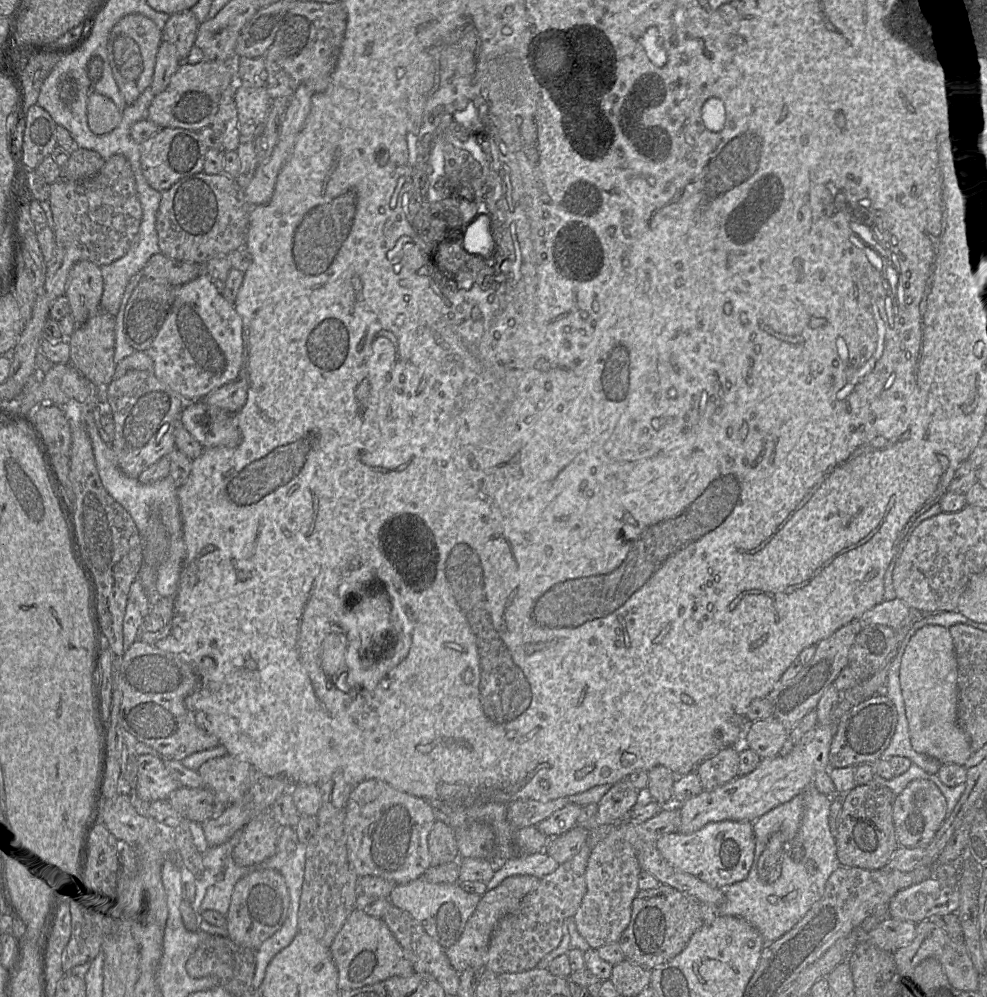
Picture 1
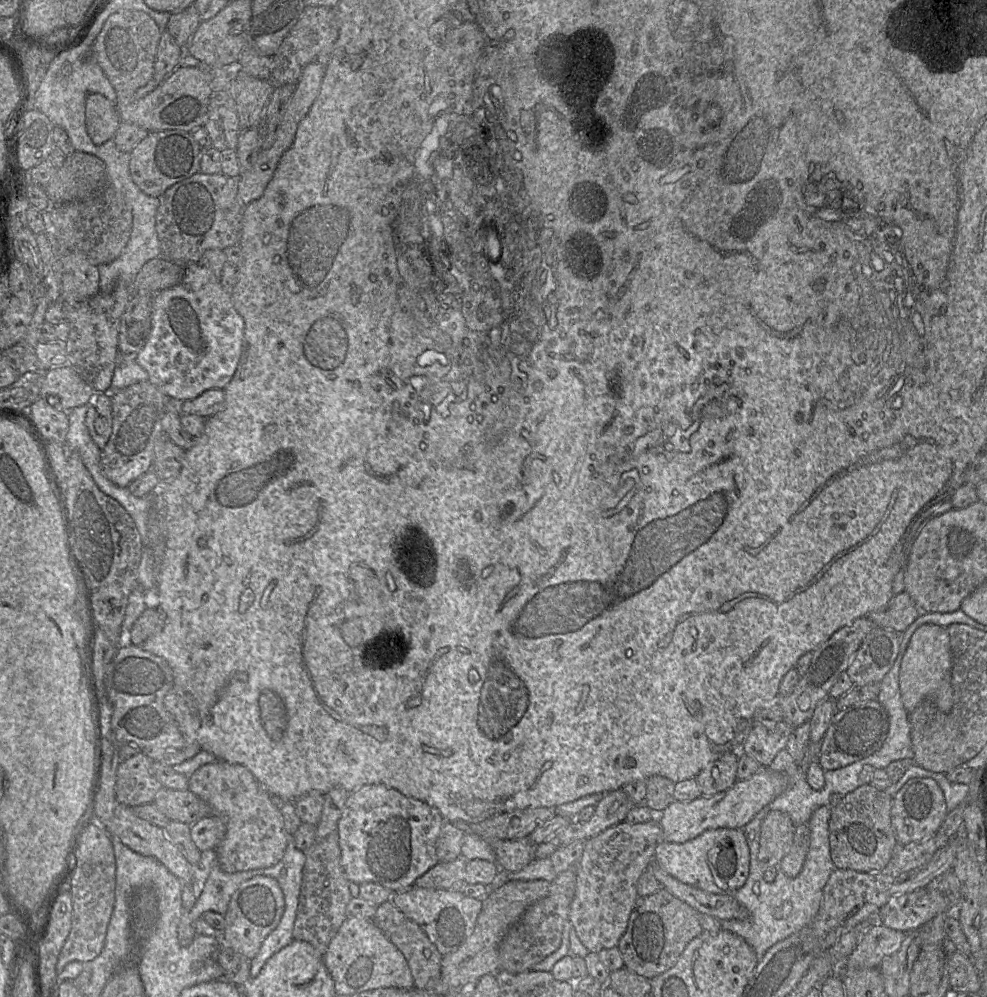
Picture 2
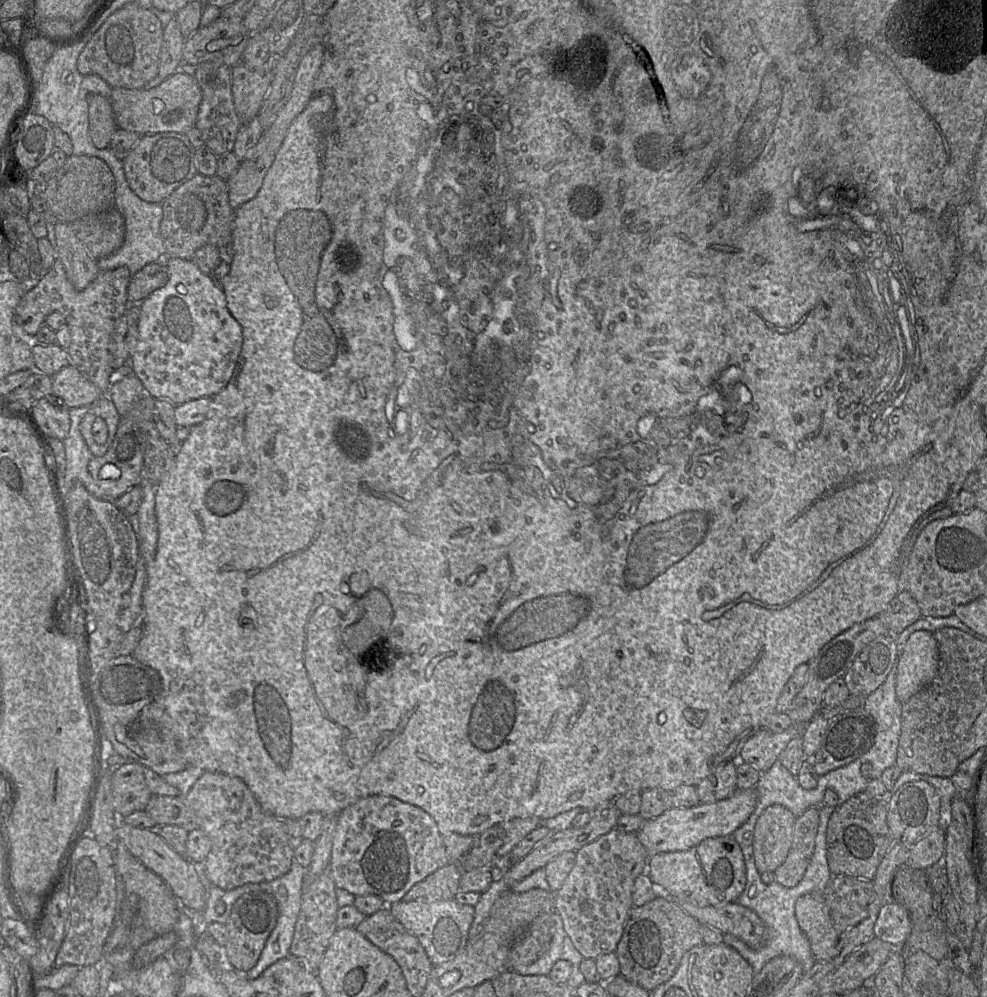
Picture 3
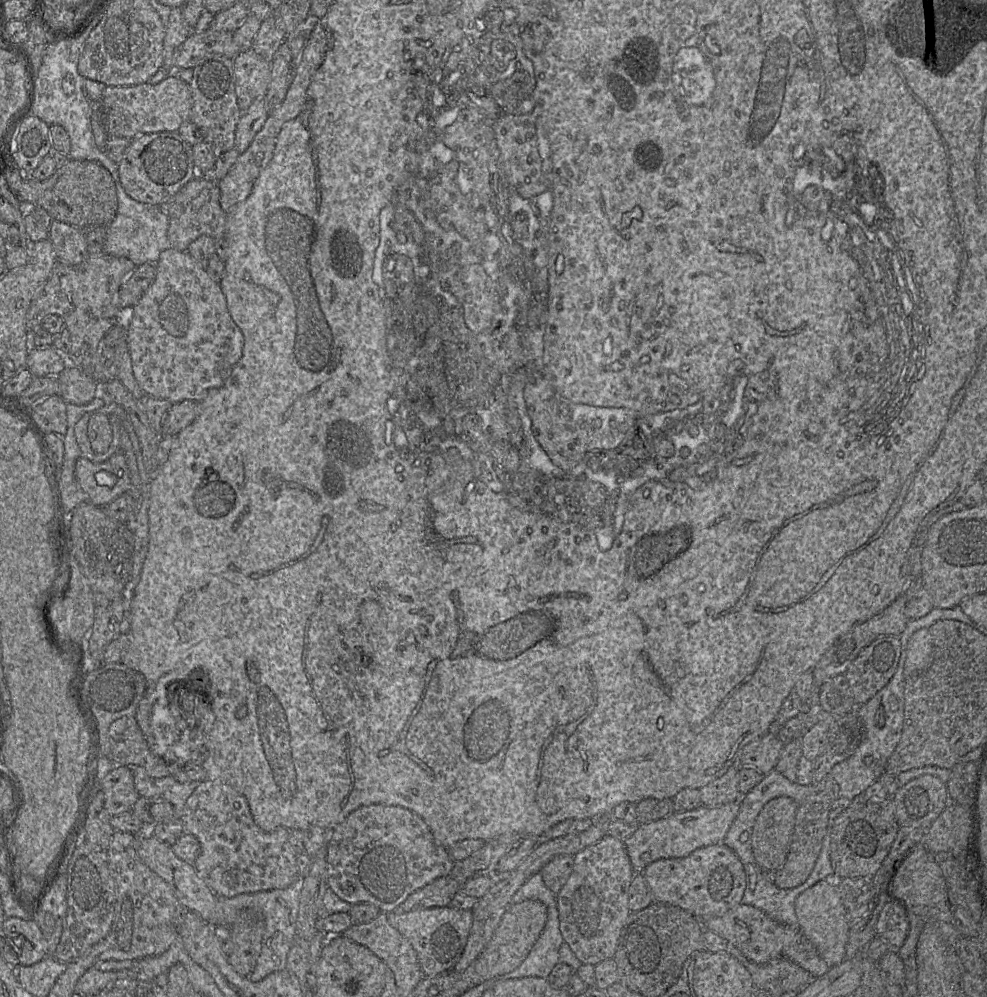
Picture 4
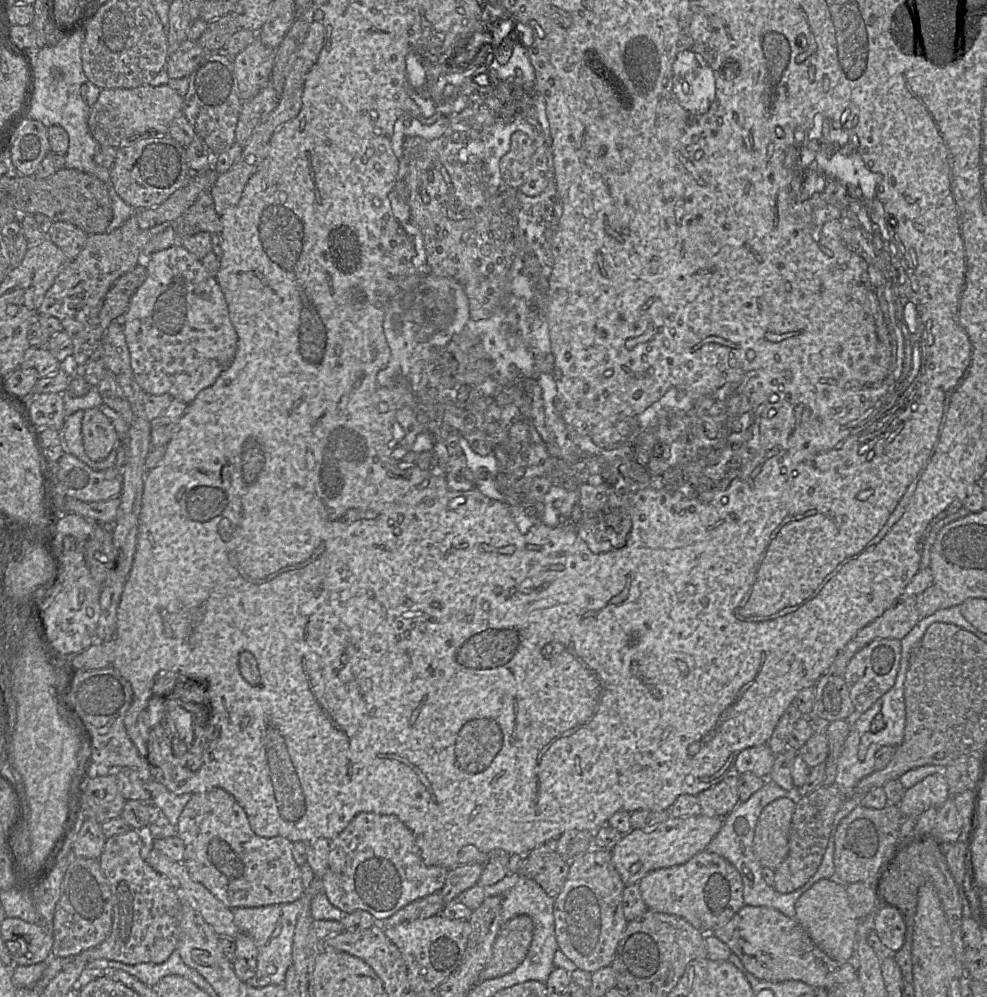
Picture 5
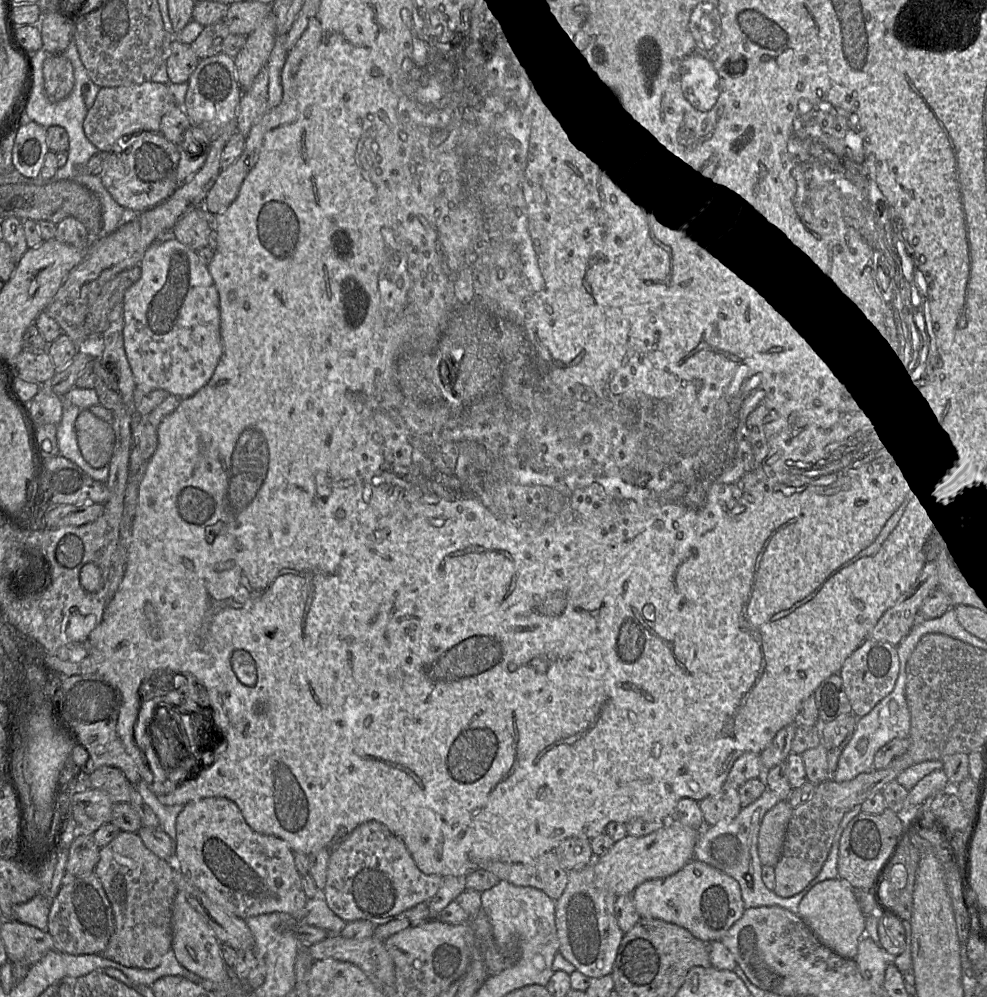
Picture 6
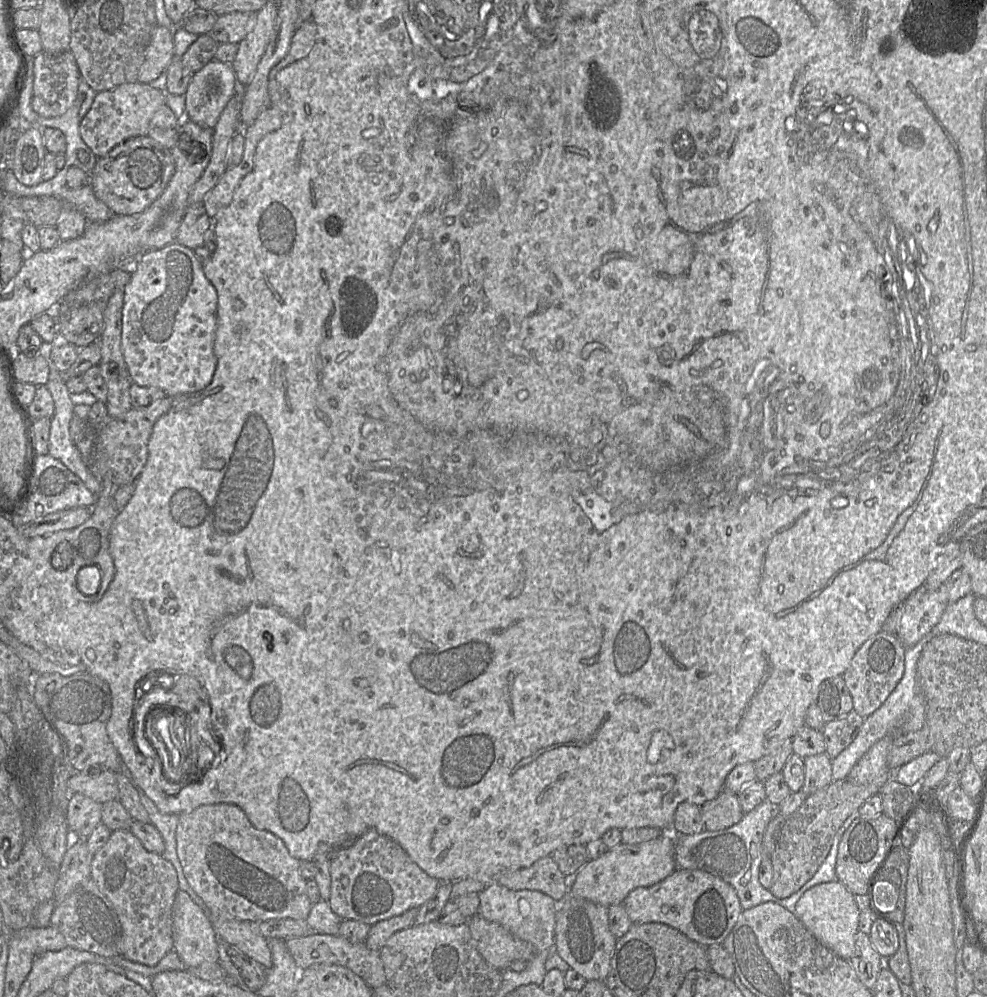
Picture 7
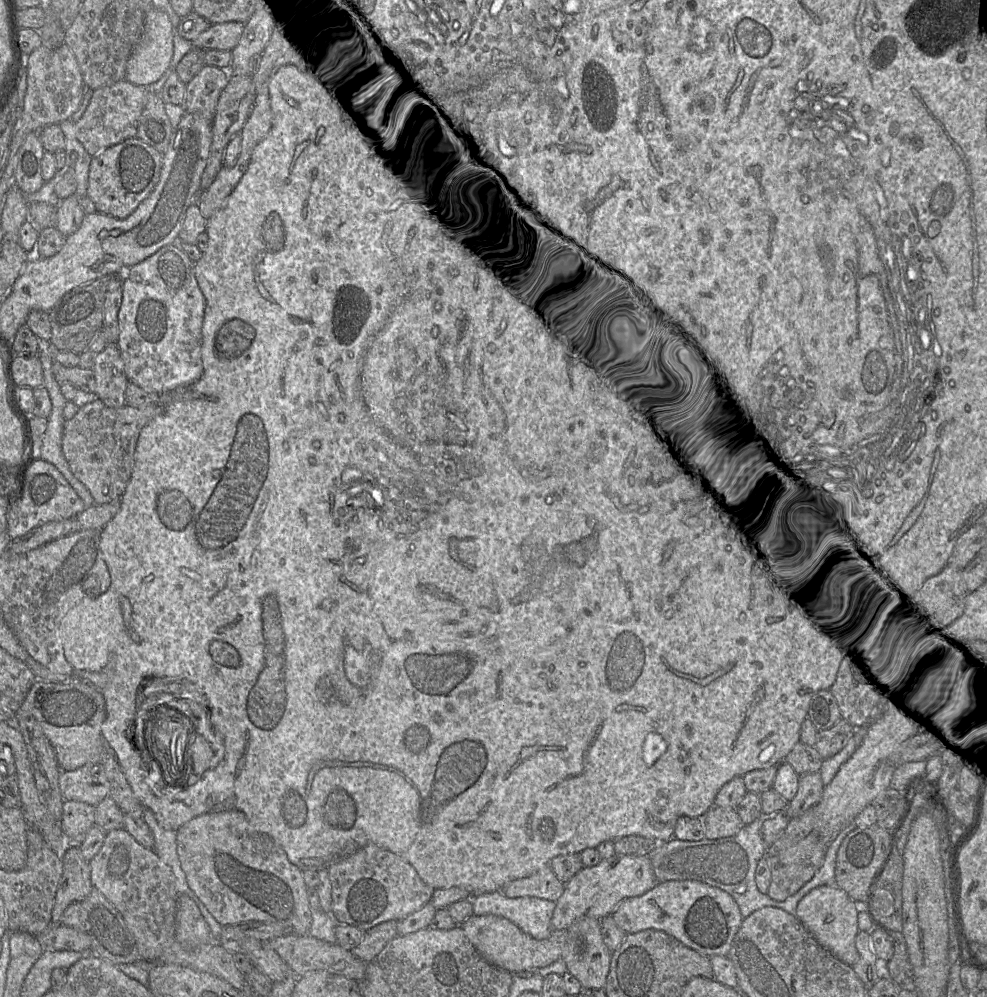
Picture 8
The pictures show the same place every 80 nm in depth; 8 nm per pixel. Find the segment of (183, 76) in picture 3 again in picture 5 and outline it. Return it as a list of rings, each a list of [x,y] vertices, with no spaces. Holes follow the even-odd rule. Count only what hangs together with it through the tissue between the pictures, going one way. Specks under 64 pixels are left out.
[[[168,84],[136,88],[102,89],[91,107],[88,127],[100,146],[120,147],[123,143],[141,136],[163,136],[168,134],[171,122],[183,114],[184,97]]]

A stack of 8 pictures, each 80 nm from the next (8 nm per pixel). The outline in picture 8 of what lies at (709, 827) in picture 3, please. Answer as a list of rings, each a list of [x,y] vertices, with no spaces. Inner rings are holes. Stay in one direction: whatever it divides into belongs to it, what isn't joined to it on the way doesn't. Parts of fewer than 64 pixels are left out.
[[[613,855],[592,867],[583,867],[566,884],[551,919],[552,933],[565,931],[582,917],[602,919],[625,899],[645,894],[658,884],[648,855]]]

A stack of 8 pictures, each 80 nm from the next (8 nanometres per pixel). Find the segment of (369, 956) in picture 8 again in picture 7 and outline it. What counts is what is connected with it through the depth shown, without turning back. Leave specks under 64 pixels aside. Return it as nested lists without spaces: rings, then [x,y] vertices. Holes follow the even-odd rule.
[[[418,908],[407,910],[397,915],[373,924],[365,939],[366,946],[374,951],[380,951],[386,941],[397,931],[406,929],[415,924]]]

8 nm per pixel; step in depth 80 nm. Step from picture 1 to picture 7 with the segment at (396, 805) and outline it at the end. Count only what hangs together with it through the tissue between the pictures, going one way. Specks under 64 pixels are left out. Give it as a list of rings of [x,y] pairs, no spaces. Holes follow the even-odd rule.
[[[374,829],[367,830],[330,860],[332,911],[342,920],[373,925],[409,909],[419,908],[431,899],[441,883],[426,874],[393,839]]]

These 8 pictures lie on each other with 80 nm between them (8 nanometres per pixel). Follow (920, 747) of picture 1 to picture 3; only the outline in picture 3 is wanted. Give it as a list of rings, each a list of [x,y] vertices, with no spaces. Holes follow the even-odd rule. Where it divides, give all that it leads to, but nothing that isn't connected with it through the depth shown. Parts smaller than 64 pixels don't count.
[[[921,627],[909,637],[898,665],[896,696],[901,703],[928,685],[939,668],[937,630]]]

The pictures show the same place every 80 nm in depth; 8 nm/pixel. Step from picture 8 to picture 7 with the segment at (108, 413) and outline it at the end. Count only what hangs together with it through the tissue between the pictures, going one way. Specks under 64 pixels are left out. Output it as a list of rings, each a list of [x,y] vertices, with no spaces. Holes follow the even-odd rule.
[[[166,396],[147,408],[131,408],[121,418],[112,418],[105,403],[96,401],[87,416],[87,421],[95,430],[95,439],[91,453],[83,458],[85,465],[100,481],[111,480],[119,487],[134,483],[148,459],[148,441],[153,425],[171,406],[172,399]]]

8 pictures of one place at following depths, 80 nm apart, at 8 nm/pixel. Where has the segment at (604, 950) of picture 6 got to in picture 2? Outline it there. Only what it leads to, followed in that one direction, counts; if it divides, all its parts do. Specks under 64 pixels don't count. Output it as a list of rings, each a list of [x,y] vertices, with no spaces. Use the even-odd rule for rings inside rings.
[[[655,816],[646,823],[630,824],[624,820],[585,842],[582,857],[576,865],[576,892],[570,905],[568,921],[589,952],[598,954],[603,949],[618,946],[638,897],[638,879],[654,861],[655,848],[660,841],[662,841],[662,828]]]

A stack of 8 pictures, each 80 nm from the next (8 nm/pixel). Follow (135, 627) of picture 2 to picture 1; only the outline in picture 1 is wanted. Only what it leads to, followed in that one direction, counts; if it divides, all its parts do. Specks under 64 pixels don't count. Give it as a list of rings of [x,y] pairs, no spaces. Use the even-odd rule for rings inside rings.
[[[161,597],[155,605],[149,605],[149,613],[138,628],[137,640],[154,645],[171,630],[174,598]]]

